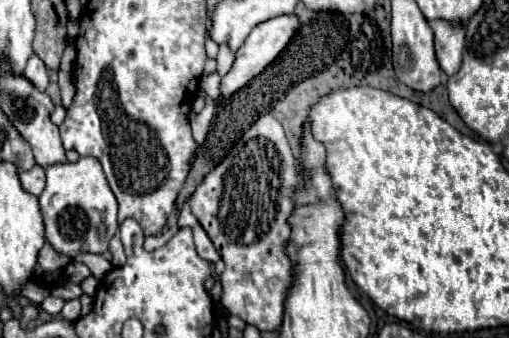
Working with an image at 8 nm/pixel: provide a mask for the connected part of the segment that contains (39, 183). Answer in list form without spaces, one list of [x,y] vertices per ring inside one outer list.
[[[33,166],[31,170],[25,170],[25,172],[21,172],[21,184],[23,184],[23,188],[27,190],[27,192],[31,192],[31,194],[35,194],[35,196],[39,196],[41,192],[43,192],[43,188],[45,188],[45,170],[41,168],[41,166]]]

